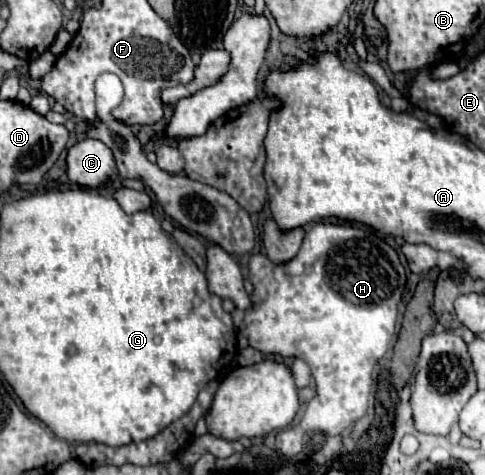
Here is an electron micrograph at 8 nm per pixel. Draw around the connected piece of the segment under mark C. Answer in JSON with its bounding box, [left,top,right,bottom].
[67,139,115,187]

